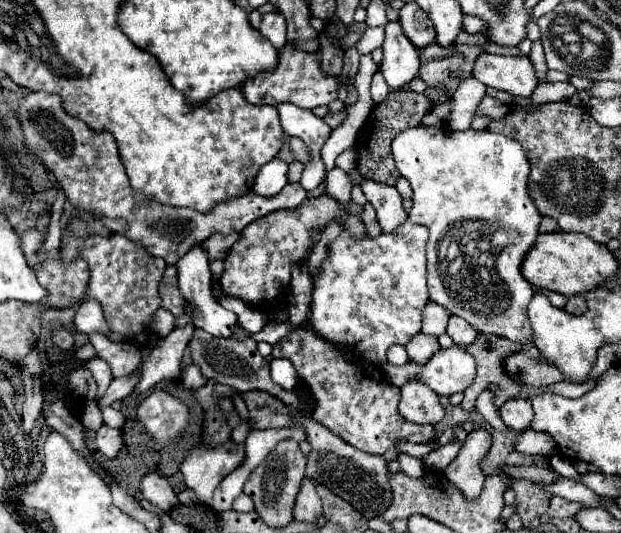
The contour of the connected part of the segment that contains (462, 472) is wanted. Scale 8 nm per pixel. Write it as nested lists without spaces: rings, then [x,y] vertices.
[[[485,429],[471,431],[467,441],[463,443],[459,455],[453,463],[449,463],[441,473],[447,481],[451,481],[465,499],[477,499],[483,491],[485,475],[481,473],[481,461],[491,447],[491,435]]]

